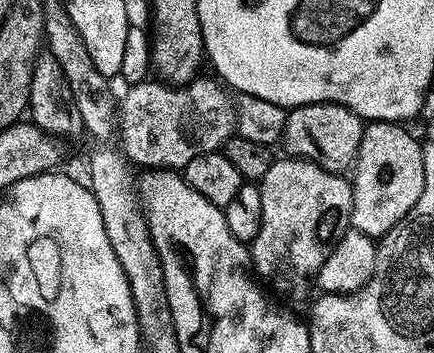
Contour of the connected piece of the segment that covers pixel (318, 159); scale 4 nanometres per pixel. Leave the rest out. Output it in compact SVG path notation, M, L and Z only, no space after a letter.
M304 104L286 115L283 145L290 157L310 160L320 168L341 174L356 165L364 133L361 117L341 104Z

